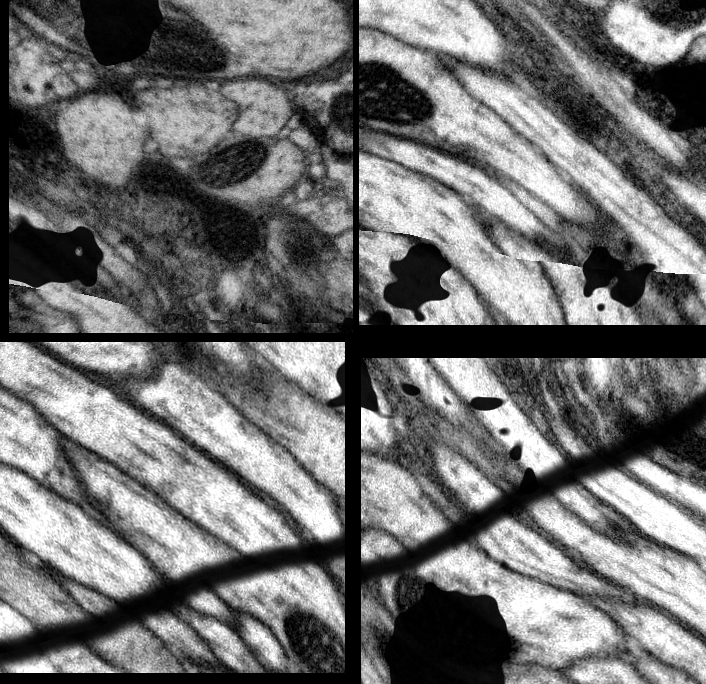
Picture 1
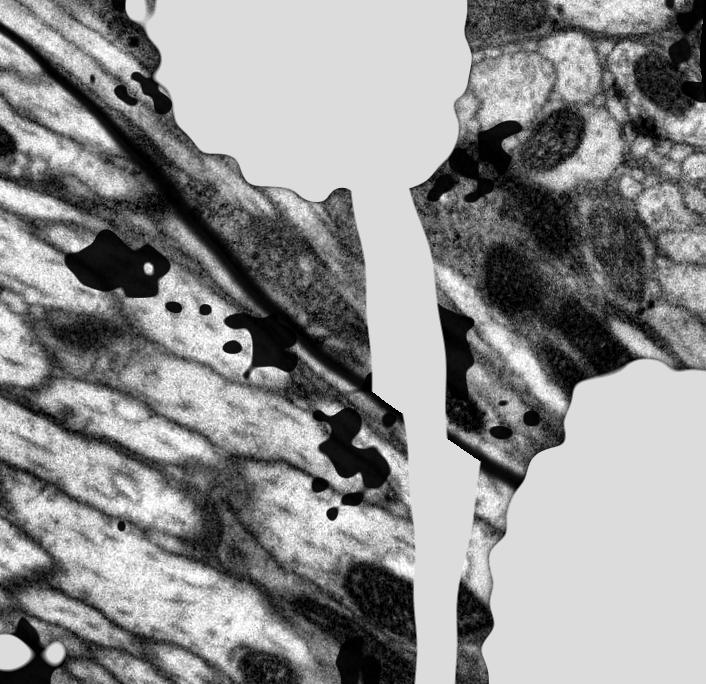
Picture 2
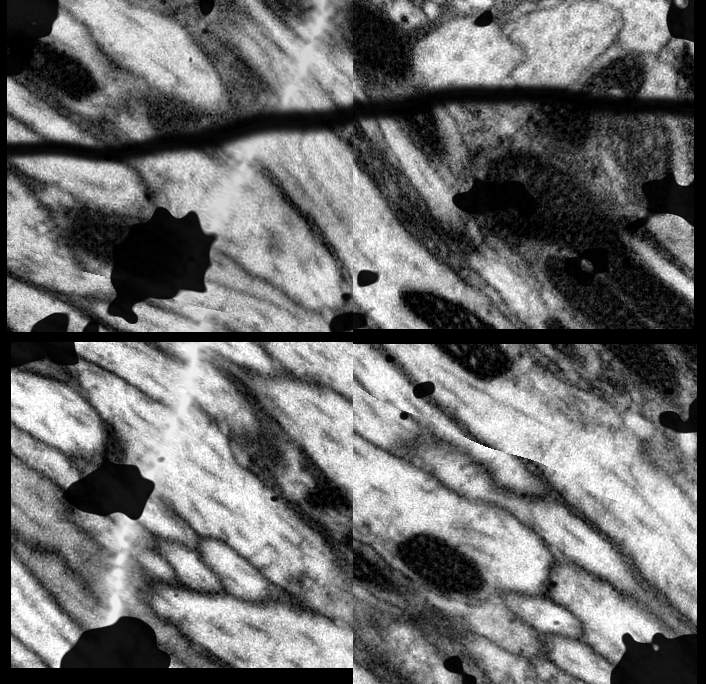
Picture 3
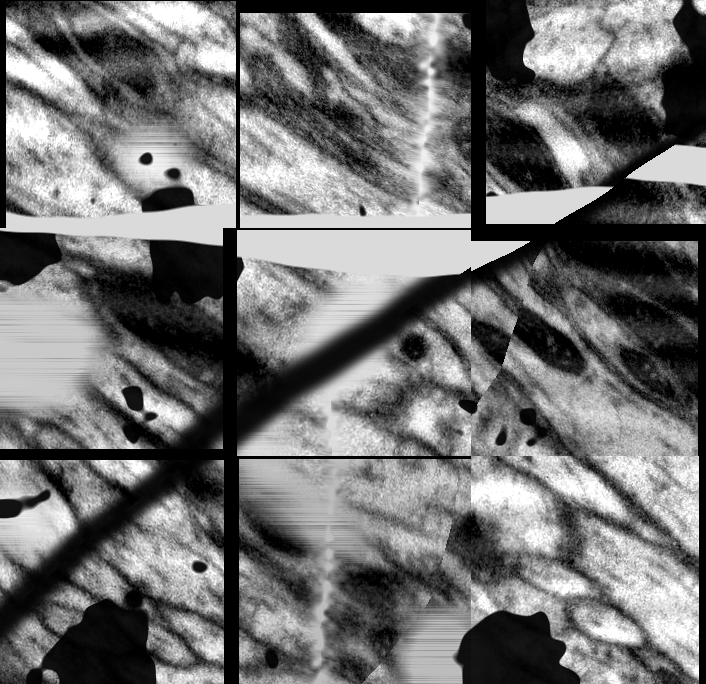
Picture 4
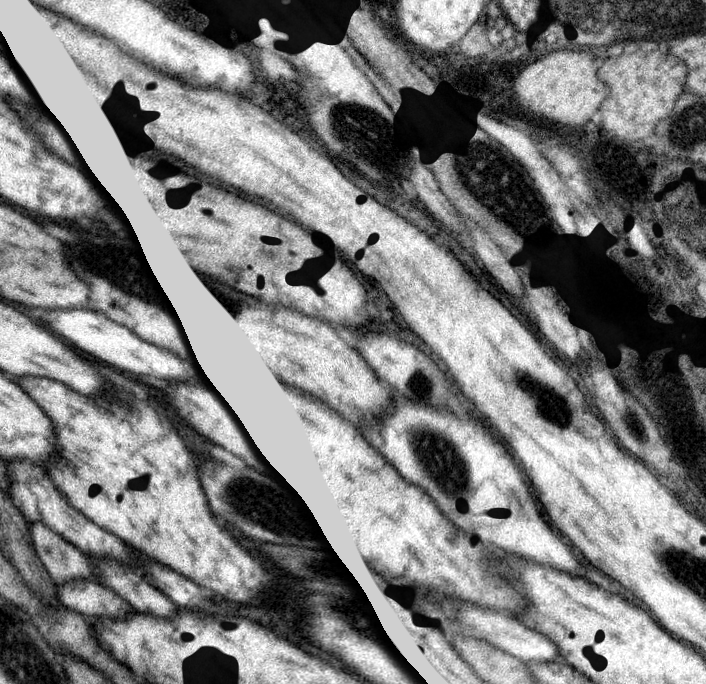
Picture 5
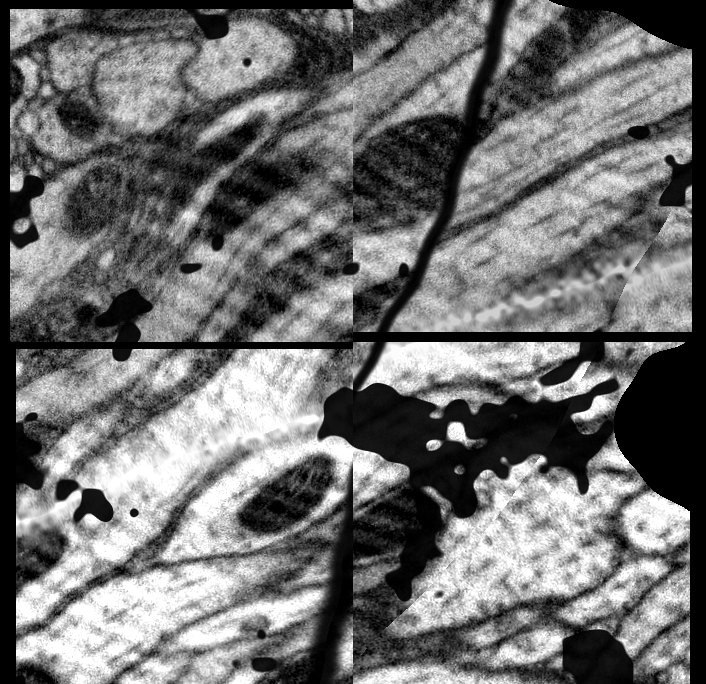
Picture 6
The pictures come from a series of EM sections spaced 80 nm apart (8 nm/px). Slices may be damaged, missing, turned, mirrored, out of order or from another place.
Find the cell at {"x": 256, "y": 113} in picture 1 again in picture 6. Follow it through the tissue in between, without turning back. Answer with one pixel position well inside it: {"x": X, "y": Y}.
{"x": 71, "y": 56}

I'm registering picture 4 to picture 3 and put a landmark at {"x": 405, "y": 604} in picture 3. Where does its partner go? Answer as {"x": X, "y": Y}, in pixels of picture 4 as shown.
{"x": 462, "y": 604}

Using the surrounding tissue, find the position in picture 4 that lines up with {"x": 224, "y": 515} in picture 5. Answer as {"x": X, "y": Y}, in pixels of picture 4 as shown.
{"x": 208, "y": 537}

